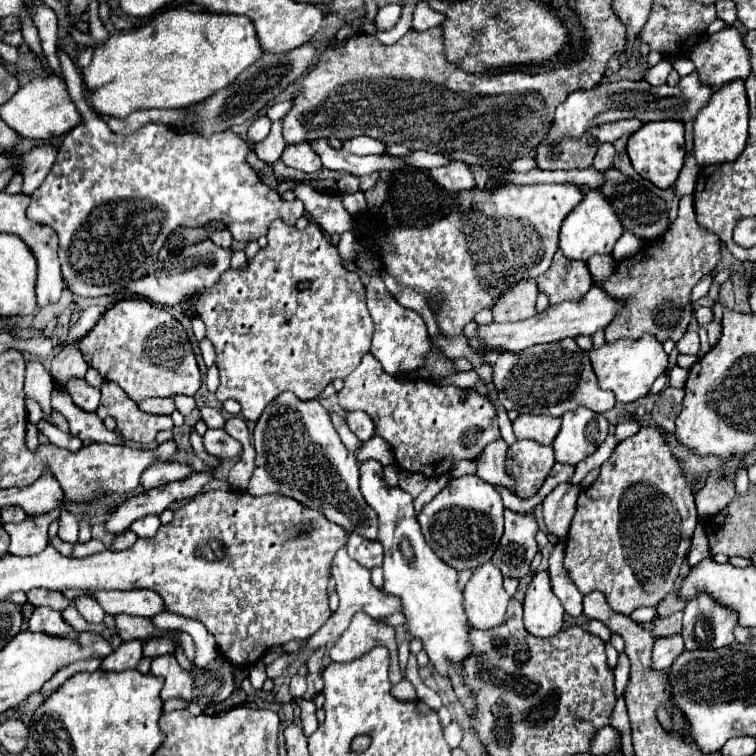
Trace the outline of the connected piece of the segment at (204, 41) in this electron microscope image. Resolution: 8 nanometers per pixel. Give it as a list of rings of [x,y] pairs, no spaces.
[[[177,7],[158,14],[150,24],[130,32],[112,34],[102,46],[94,50],[90,66],[82,68],[82,78],[88,90],[90,104],[102,116],[114,116],[124,120],[136,110],[148,108],[184,108],[198,104],[214,92],[226,88],[242,70],[252,66],[260,58],[260,42],[254,32],[252,20],[238,14],[214,14],[214,12],[190,12]]]

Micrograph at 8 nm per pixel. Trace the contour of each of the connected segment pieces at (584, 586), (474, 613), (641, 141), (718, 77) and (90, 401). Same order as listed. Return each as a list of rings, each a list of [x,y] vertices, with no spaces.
[[[642,426],[638,434],[634,434],[632,438],[626,438],[622,440],[616,450],[612,452],[612,456],[602,464],[600,468],[600,476],[596,478],[596,482],[588,488],[582,488],[580,492],[580,498],[578,498],[578,510],[576,510],[576,516],[572,520],[572,526],[570,526],[570,532],[568,532],[568,538],[566,538],[566,558],[564,558],[564,566],[570,574],[570,578],[574,580],[574,584],[578,586],[578,590],[582,594],[588,594],[588,592],[594,592],[594,590],[600,590],[604,592],[608,604],[612,610],[620,612],[620,614],[626,614],[630,616],[636,608],[640,606],[658,606],[672,590],[674,590],[674,584],[680,576],[680,566],[682,562],[686,560],[688,556],[688,550],[692,546],[692,534],[694,534],[694,528],[698,524],[698,512],[696,512],[696,502],[694,502],[694,492],[692,488],[686,484],[686,476],[682,472],[682,466],[678,462],[678,458],[674,456],[672,448],[668,446],[666,438],[664,438],[664,432],[654,428],[654,426]]]
[[[486,562],[484,566],[476,568],[472,580],[464,586],[464,606],[466,606],[468,622],[476,630],[490,630],[504,624],[508,602],[510,602],[510,596],[502,588],[502,574],[500,570],[496,570],[492,562]]]
[[[646,122],[636,134],[630,136],[628,140],[628,156],[632,160],[634,170],[650,180],[658,188],[670,188],[674,186],[682,166],[684,166],[684,124],[682,122]]]
[[[726,26],[708,40],[698,42],[690,52],[696,72],[708,86],[722,88],[728,82],[744,80],[750,74],[750,58],[736,28]]]
[[[70,380],[66,384],[66,390],[70,392],[70,398],[78,408],[82,408],[86,412],[96,412],[98,402],[100,402],[100,390],[98,388],[88,386],[86,380]]]

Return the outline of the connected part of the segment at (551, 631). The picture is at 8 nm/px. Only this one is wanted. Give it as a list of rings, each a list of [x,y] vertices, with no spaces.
[[[536,572],[524,600],[526,630],[538,638],[552,638],[562,630],[564,608],[550,588],[548,572]]]

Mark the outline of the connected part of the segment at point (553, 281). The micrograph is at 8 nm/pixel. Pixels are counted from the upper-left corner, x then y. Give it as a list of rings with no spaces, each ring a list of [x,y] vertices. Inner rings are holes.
[[[560,250],[554,254],[552,266],[538,278],[538,290],[550,296],[550,306],[564,300],[582,298],[592,286],[592,276],[584,260],[568,260]]]

